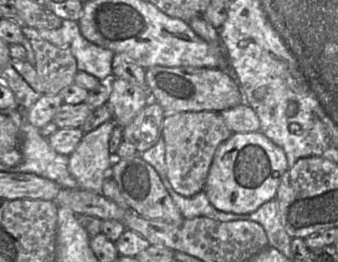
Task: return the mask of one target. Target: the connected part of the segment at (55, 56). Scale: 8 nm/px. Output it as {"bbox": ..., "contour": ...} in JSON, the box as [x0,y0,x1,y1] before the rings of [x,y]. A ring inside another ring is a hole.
{"bbox":[22,26,78,95],"contour":[[[22,26],[35,56],[34,68],[43,87],[44,95],[57,95],[74,83],[78,72],[74,56],[69,49],[61,49],[42,39],[37,29]]]}

